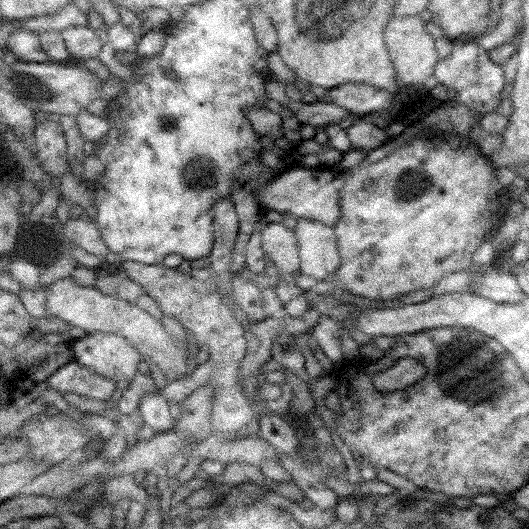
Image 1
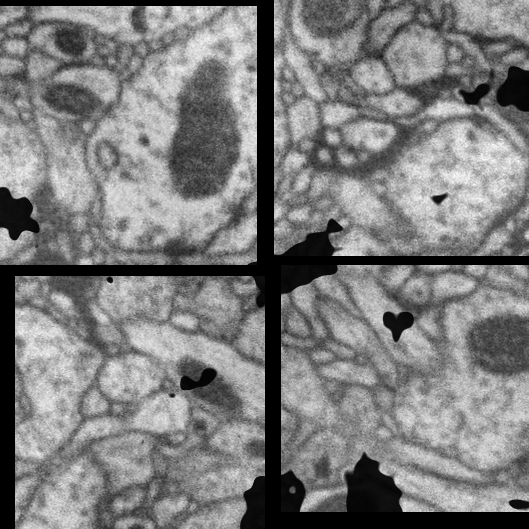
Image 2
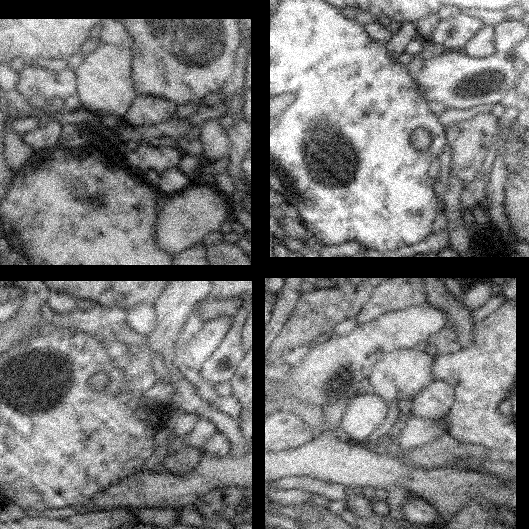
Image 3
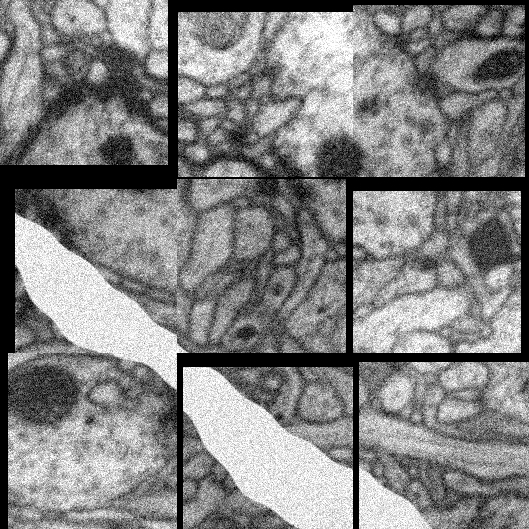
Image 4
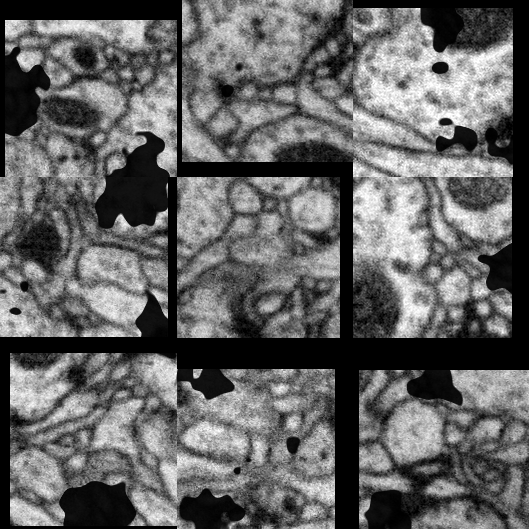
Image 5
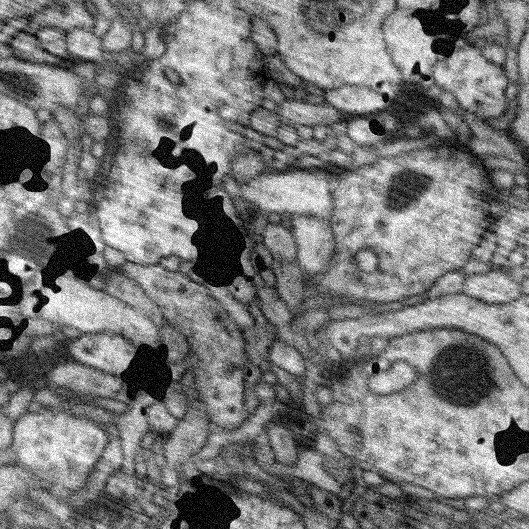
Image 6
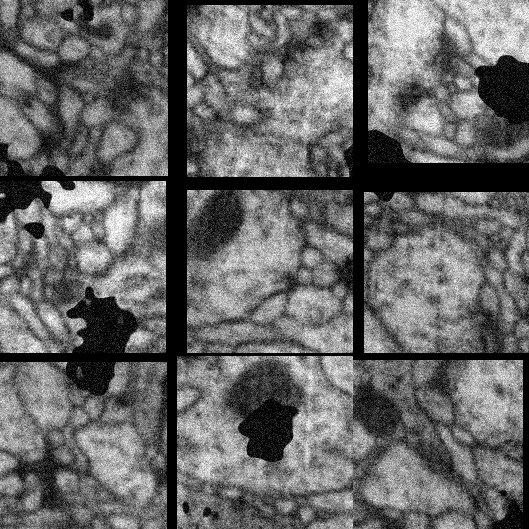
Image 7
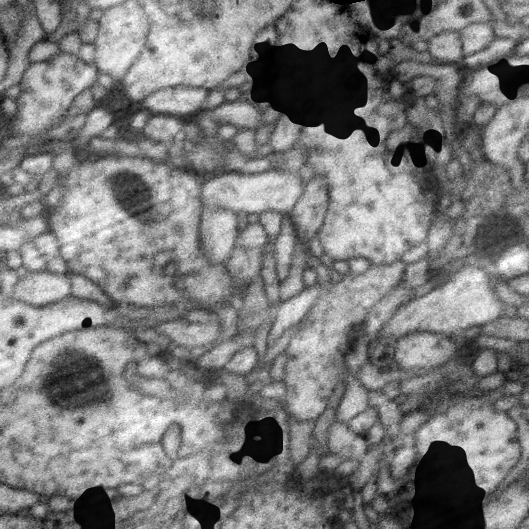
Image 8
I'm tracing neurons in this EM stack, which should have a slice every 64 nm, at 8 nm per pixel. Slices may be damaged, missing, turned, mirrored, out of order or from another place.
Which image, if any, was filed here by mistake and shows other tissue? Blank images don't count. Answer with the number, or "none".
none

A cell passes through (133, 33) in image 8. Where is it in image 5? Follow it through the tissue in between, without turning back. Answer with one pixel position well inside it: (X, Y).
(414, 433)

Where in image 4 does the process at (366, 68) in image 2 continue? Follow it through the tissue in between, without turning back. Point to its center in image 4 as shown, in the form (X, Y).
(162, 65)

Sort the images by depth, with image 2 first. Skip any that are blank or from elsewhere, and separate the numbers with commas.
2, 5, 3, 4, 1, 6, 8, 7

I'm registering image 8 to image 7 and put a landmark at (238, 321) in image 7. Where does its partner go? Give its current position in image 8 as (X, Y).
(124, 307)

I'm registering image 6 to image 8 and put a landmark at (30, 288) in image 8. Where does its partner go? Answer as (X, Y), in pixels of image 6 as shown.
(498, 288)

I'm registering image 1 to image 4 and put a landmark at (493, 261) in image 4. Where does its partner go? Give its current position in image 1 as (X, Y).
(36, 262)

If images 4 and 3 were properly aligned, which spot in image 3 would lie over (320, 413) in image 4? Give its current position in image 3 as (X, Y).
(282, 440)

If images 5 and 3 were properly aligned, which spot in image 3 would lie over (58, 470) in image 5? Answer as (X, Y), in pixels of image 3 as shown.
(290, 310)

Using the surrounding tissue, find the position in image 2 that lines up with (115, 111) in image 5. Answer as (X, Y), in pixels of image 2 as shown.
(102, 97)

